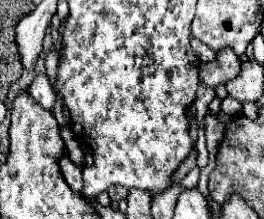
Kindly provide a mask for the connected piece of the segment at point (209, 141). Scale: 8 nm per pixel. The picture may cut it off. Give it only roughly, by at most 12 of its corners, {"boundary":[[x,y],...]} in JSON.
{"boundary":[[217,114],[204,117],[208,165],[200,170],[197,188],[207,198],[208,177],[225,132]]}

